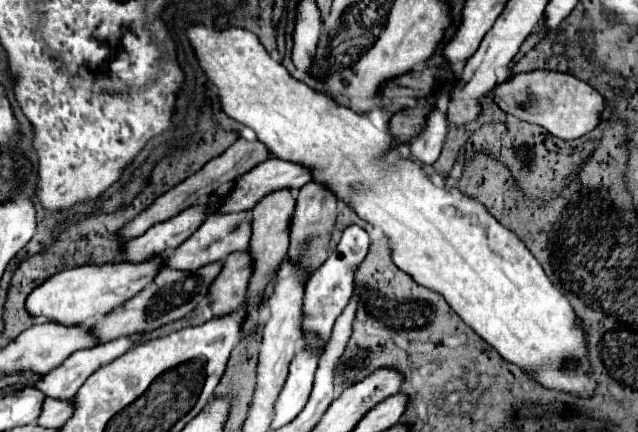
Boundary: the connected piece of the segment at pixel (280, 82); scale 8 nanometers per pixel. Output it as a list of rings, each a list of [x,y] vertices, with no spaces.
[[[187,23],[187,39],[207,81],[217,87],[221,109],[231,119],[251,127],[257,133],[257,139],[269,147],[273,157],[307,167],[311,171],[311,181],[327,187],[337,201],[353,209],[363,221],[379,227],[387,235],[391,259],[401,271],[413,277],[413,281],[441,293],[453,311],[479,337],[493,345],[503,359],[531,373],[531,377],[535,377],[543,387],[581,397],[593,395],[597,383],[589,375],[559,369],[569,357],[585,357],[585,331],[581,329],[573,307],[561,291],[553,287],[525,243],[501,225],[479,199],[457,199],[445,187],[435,187],[425,171],[409,159],[407,151],[391,139],[389,131],[373,127],[367,115],[357,115],[347,107],[337,107],[337,103],[327,95],[295,81],[279,61],[269,57],[253,31],[235,25],[219,29],[211,23]]]

